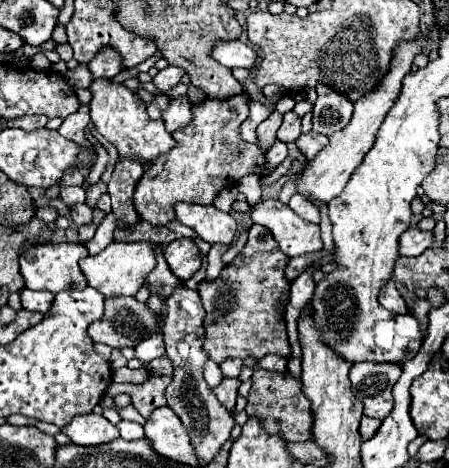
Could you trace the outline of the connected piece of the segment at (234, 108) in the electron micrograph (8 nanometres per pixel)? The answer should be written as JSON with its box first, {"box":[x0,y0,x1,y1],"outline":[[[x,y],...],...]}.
{"box":[135,92,265,226],"outline":[[[241,92],[241,96],[231,96],[229,100],[205,98],[193,104],[193,120],[171,134],[177,142],[175,148],[153,160],[135,188],[135,210],[143,220],[165,226],[175,220],[175,202],[211,204],[227,182],[253,174],[265,164],[263,152],[241,138],[239,128],[249,116],[249,102],[251,96]]]}

